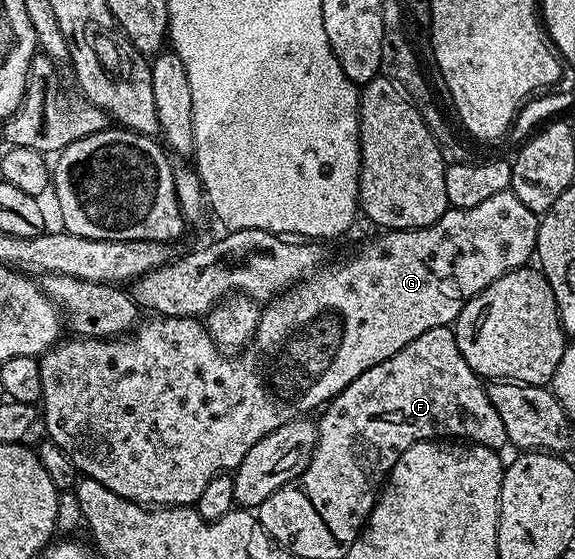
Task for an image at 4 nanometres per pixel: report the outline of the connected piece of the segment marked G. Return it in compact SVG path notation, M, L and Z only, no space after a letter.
M511 189L498 192L498 196L490 196L490 200L486 200L482 204L478 204L475 208L462 208L461 210L448 209L442 217L434 220L434 224L423 226L417 230L389 230L387 232L377 233L377 238L372 238L360 251L357 252L353 258L348 258L345 262L336 262L333 266L329 264L321 265L320 269L314 274L309 274L307 278L303 278L297 282L295 286L291 286L289 290L284 291L278 298L273 298L261 309L260 319L258 320L256 331L239 352L228 353L217 346L214 339L208 334L208 328L200 318L165 318L163 316L152 316L149 322L141 321L131 332L114 338L86 338L83 336L72 336L72 339L61 340L56 343L52 349L45 352L40 358L40 367L42 368L42 426L48 429L48 434L52 437L52 442L77 466L81 471L79 472L83 477L93 478L98 480L98 484L102 484L106 488L110 488L110 492L114 492L118 496L122 496L131 502L137 502L139 506L146 506L149 508L163 508L166 506L192 506L200 497L202 492L206 489L206 484L210 480L214 480L216 474L224 472L235 471L237 466L242 464L242 460L246 456L246 452L250 452L250 448L254 448L254 444L258 444L258 440L262 440L262 436L266 436L270 432L274 432L278 428L282 428L282 424L292 422L294 419L301 416L311 415L312 409L323 407L325 404L332 401L336 395L341 394L349 384L358 376L362 376L362 372L366 372L370 368L374 368L374 364L382 364L382 360L390 360L390 356L394 356L394 352L398 352L402 348L406 348L406 344L410 344L410 340L418 340L418 336L422 336L422 332L426 332L430 328L438 328L439 326L452 326L456 318L462 312L462 308L474 296L482 293L487 286L494 284L494 280L498 280L502 276L506 276L515 270L525 269L529 265L528 261L533 261L536 252L536 241L538 240L538 228L540 227L540 220L537 214L530 212L530 208L526 208L526 204L522 204L522 200L518 200L518 196L514 196Z

